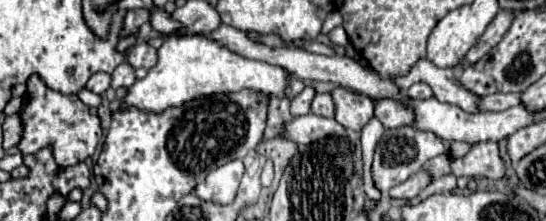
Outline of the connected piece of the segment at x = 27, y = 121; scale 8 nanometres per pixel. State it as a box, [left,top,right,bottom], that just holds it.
[18,74,102,168]

